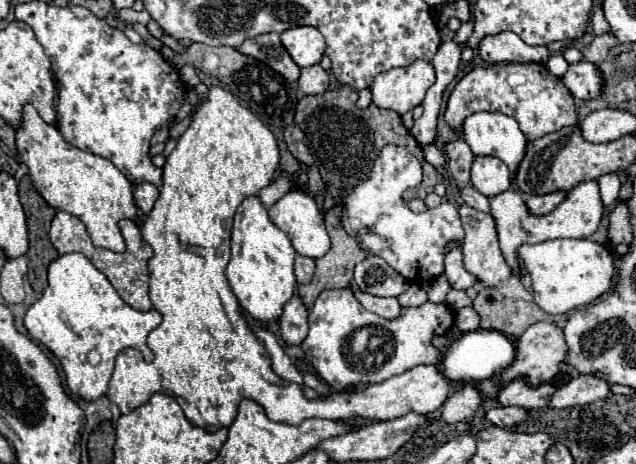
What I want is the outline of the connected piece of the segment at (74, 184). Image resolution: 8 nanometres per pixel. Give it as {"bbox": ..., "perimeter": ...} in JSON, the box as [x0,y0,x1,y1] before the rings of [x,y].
{"bbox":[16,103,138,253],"perimeter":[[[26,103],[22,109],[22,123],[16,129],[16,149],[22,163],[26,163],[30,169],[36,191],[46,199],[48,205],[78,217],[86,225],[88,235],[96,247],[104,247],[116,253],[126,249],[118,221],[138,221],[138,209],[132,199],[130,181],[112,165],[112,161],[66,143],[58,129],[42,121],[30,103]]]}

